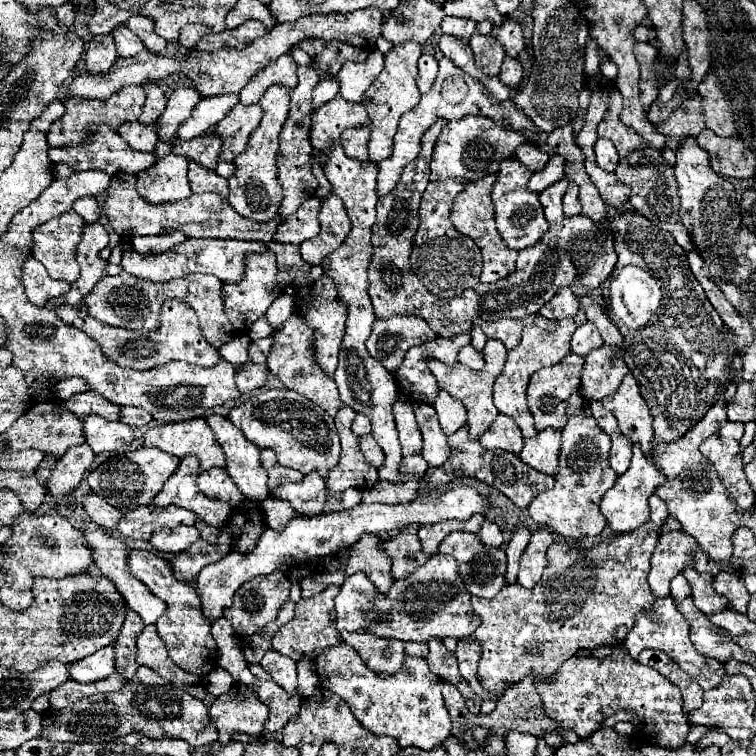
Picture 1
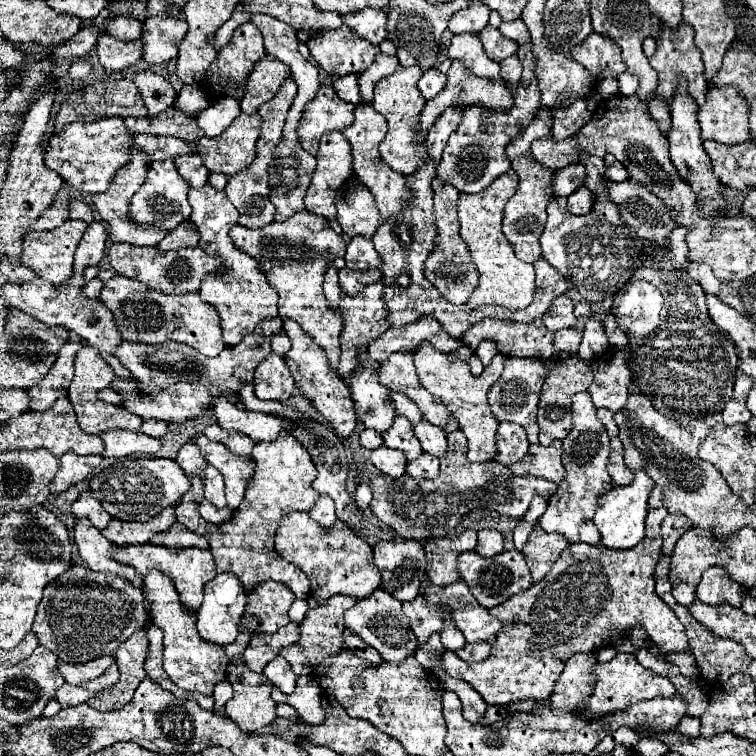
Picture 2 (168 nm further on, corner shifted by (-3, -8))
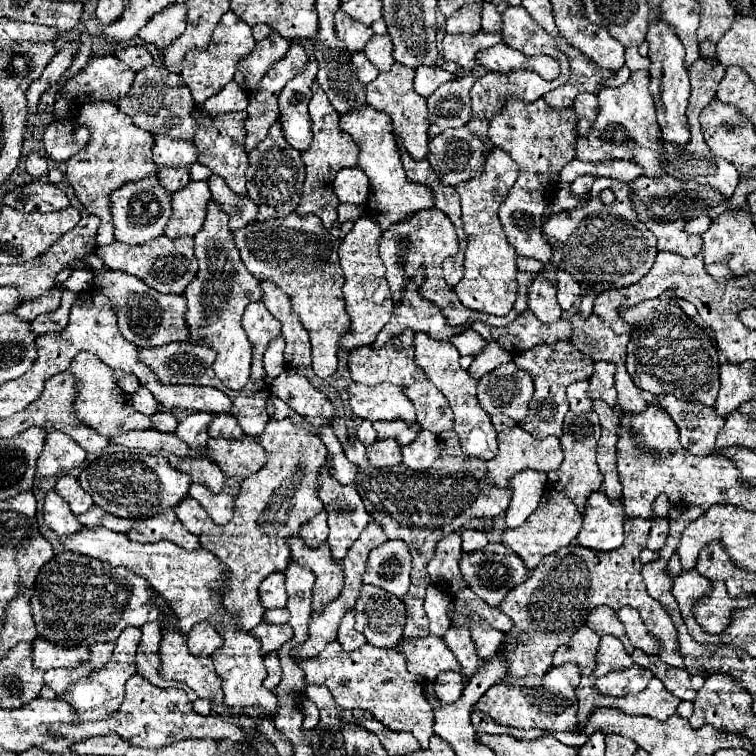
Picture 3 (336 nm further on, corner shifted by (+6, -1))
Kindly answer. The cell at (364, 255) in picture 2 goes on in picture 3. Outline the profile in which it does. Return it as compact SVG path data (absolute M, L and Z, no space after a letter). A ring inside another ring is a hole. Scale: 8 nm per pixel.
M361 217L355 221L353 229L347 233L347 237L339 247L341 269L345 275L345 285L343 285L345 311L351 319L349 331L343 333L343 337L339 337L339 349L345 353L361 345L373 343L377 333L383 329L383 325L389 321L393 313L393 299L385 281L385 265L377 249L379 235L381 235L381 227L371 217Z

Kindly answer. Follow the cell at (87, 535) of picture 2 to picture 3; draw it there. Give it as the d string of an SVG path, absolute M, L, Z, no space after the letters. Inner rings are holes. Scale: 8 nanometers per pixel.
M49 491L45 495L43 505L43 517L45 523L59 535L59 537L71 537L77 533L77 529L83 529L75 517L75 513L69 509L69 505L59 497L55 491Z

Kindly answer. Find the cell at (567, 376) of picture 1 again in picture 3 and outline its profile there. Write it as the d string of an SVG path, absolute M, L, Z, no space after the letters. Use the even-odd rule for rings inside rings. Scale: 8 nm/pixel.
M557 341L555 345L537 345L533 349L527 349L519 355L515 355L513 361L521 369L525 369L535 381L535 393L533 393L533 399L529 401L529 413L527 413L527 419L521 423L521 427L537 439L545 439L549 435L561 437L563 417L569 411L569 403L565 399L565 389L567 389L567 385L571 385L575 381L583 381L583 379L591 377L593 359L579 353L579 349L575 349L569 341Z

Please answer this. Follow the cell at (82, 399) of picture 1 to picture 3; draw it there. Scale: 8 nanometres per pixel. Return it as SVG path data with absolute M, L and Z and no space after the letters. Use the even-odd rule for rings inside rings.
M79 353L69 369L67 369L75 381L77 381L77 397L75 397L75 403L73 403L73 409L75 409L75 415L85 423L89 425L91 429L95 429L99 435L105 435L105 437L113 437L113 435L119 435L123 431L131 431L131 429L151 429L151 421L147 415L139 413L127 393L123 393L119 389L119 385L113 381L113 371L109 365L105 365L103 361L99 361L99 357L91 355L91 353Z

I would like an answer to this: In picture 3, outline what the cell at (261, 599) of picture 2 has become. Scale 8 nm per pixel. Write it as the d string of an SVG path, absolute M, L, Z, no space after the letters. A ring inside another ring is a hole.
M271 573L259 587L259 599L265 609L285 607L287 593L285 593L285 575L283 573Z

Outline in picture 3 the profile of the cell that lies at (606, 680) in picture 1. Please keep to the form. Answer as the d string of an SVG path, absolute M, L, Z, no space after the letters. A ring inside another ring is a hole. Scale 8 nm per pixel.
M633 665L629 669L621 671L611 671L605 677L595 681L595 689L603 695L613 695L613 697L623 697L629 693L639 693L647 687L647 683L653 679L653 673L647 671L641 665Z

